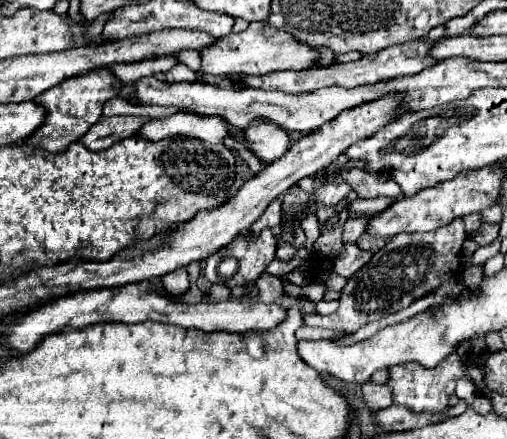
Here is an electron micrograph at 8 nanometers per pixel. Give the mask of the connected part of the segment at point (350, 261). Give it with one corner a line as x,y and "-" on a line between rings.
344,245
340,249
340,253
336,255
334,259
334,265
336,265
336,273
342,275
342,277
352,277
362,265
366,265
366,261
372,259
372,253
370,251
364,251
360,249
358,245

